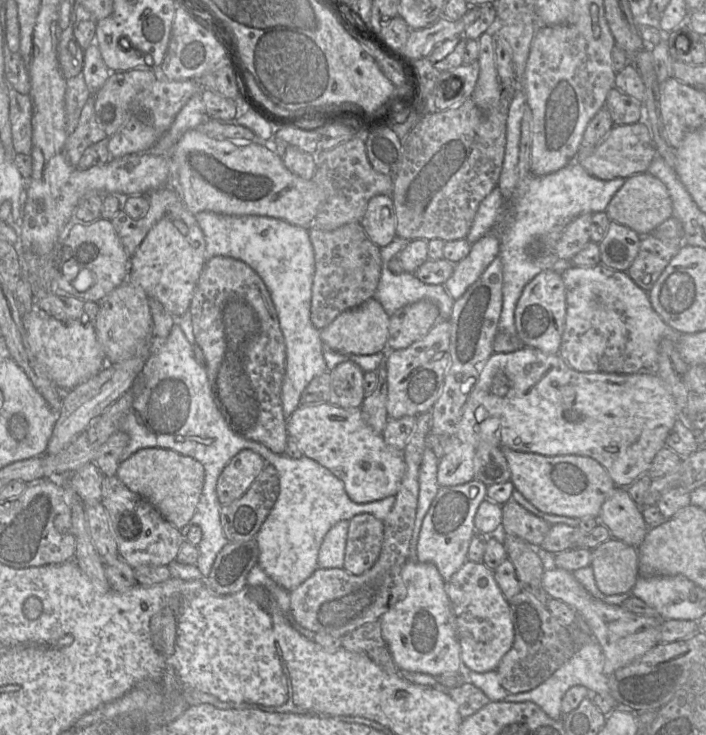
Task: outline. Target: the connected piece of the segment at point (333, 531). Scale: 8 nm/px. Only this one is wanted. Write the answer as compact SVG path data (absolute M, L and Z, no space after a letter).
M338 521L326 533L318 552L319 568L343 568L349 521Z

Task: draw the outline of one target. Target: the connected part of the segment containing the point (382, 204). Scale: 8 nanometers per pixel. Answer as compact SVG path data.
M391 195L372 197L360 221L371 241L379 248L396 237L396 213Z

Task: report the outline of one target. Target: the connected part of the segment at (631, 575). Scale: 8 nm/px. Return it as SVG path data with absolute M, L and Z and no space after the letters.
M609 538L593 549L590 565L603 594L630 594L639 577L638 549Z

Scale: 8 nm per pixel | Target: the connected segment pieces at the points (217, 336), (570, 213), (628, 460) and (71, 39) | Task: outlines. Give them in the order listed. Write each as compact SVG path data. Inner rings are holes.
M215 256L205 263L189 311L196 344L204 354L214 401L228 426L246 440L261 443L275 454L285 454L288 432L281 389L286 372L286 344L276 308L261 277L241 260Z
M573 160L571 162L569 162L566 166L564 166L563 168L559 169L556 172L547 174L547 175L543 175L543 176L535 176L532 174L531 172L531 179L529 180L529 184L527 186L527 190L523 195L517 195L517 191L515 188L515 191L513 193L513 196L511 198L511 200L506 203L503 199L503 196L500 192L500 189L498 187L494 188L492 190L492 192L487 195L480 203L478 210L476 212L476 215L474 217L472 226L466 236L466 240L468 242L470 242L471 244L477 242L479 239L481 239L483 236L485 236L489 231L494 231L500 240L500 247L499 247L499 258L501 260L502 263L502 272L503 272L503 285L502 285L502 298L503 298L503 302L502 302L502 310L501 310L501 315L500 315L500 319L499 319L499 331L506 333L508 335L511 336L516 336L517 332L516 332L516 326L515 326L515 317L514 317L514 313L515 313L515 308L516 308L516 304L518 299L521 296L522 290L525 287L525 285L530 282L537 274L539 274L541 271L546 270L546 269L552 269L553 265L560 260L557 255L555 254L549 254L547 256L539 256L539 257L532 257L530 254L528 254L528 246L530 245L530 243L535 239L535 237L538 237L540 235L546 234L551 230L562 230L566 225L568 225L573 219L575 219L576 217L578 217L579 215L585 214L585 213L595 213L595 212L604 212L607 209L607 206L609 204L609 202L611 201L611 199L613 198L613 196L615 195L615 193L624 185L625 180L627 178L615 178L612 180L601 180L598 179L592 175L590 175L580 164L579 162L577 162L576 160Z
M521 346L510 353L494 352L479 374L477 382L470 392L463 414L452 436L452 449L438 462L437 481L440 486L456 486L475 479L475 453L482 443L489 443L499 448L508 447L520 452L536 453L544 456L580 455L588 456L599 462L609 473L617 487L629 487L651 467L655 455L665 447L665 441L675 421L681 417L680 411L668 386L656 373L616 374L605 372L579 372L569 367L557 354L546 354L536 348Z
M70 18L58 44L58 62L66 80L80 74L84 65L84 50L78 44L71 27L74 22L75 18Z

